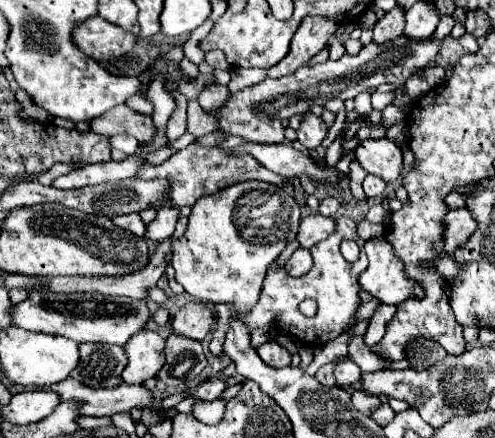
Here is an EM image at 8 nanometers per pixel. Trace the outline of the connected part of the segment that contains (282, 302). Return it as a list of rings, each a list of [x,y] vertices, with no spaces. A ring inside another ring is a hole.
[[[337,217],[335,231],[325,241],[311,247],[313,267],[303,277],[291,277],[284,267],[279,267],[276,262],[271,264],[269,271],[267,271],[267,279],[263,281],[263,291],[261,291],[259,303],[253,307],[251,313],[247,313],[243,317],[249,331],[253,331],[255,327],[261,327],[261,325],[273,325],[279,331],[291,333],[309,345],[327,343],[327,341],[339,337],[343,331],[347,331],[351,327],[355,309],[361,303],[359,295],[357,295],[359,293],[357,277],[367,267],[367,255],[361,249],[359,261],[355,261],[355,263],[345,261],[339,251],[339,243],[343,241],[343,237],[355,239],[359,243],[359,247],[363,247],[363,241],[357,235],[355,221],[351,221],[349,217]],[[303,299],[317,301],[317,313],[313,317],[305,317],[299,311],[299,303]]]

